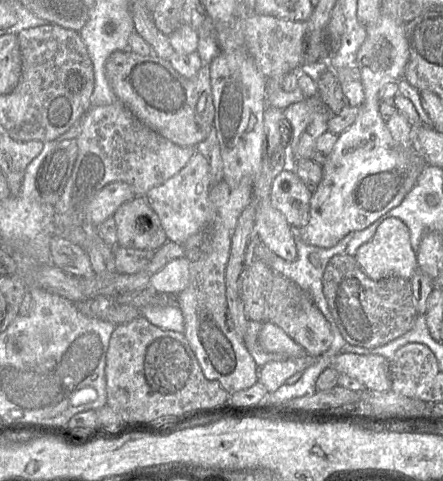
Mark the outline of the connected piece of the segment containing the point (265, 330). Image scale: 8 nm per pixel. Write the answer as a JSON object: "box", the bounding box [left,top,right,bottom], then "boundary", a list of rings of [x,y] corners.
{"box":[258,322,308,358],"boundary":[[[272,322],[262,323],[258,342],[265,351],[286,355],[288,358],[308,355],[301,345],[296,343],[282,328]]]}

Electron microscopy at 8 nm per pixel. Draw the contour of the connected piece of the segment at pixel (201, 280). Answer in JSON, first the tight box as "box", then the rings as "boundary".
{"box":[176,177,259,394],"boundary":[[[244,177],[237,185],[230,185],[222,180],[211,186],[209,219],[182,244],[184,257],[189,262],[190,280],[188,286],[176,295],[184,317],[184,335],[204,376],[208,380],[218,381],[228,394],[253,386],[259,378],[259,367],[228,317],[225,283],[232,234],[239,216],[251,201],[252,181],[251,177]]]}

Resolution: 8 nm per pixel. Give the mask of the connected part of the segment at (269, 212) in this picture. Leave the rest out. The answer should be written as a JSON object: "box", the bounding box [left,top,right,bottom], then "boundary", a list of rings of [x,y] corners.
{"box":[255,197,297,261],"boundary":[[[270,197],[258,205],[255,217],[259,239],[276,255],[287,261],[297,258],[295,229],[285,216],[271,204]]]}

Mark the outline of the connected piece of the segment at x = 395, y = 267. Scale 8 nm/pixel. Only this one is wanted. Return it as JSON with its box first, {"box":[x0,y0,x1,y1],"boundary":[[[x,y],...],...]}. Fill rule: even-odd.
{"box":[354,217,418,280],"boundary":[[[396,217],[384,220],[374,236],[358,248],[354,257],[366,275],[373,280],[388,277],[401,277],[410,280],[418,268],[417,251],[411,246],[409,228]]]}

